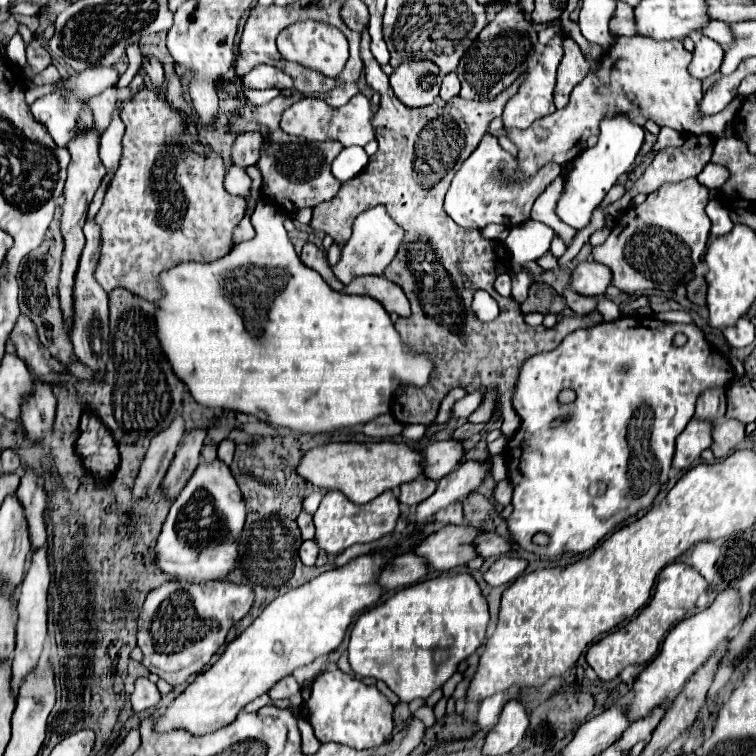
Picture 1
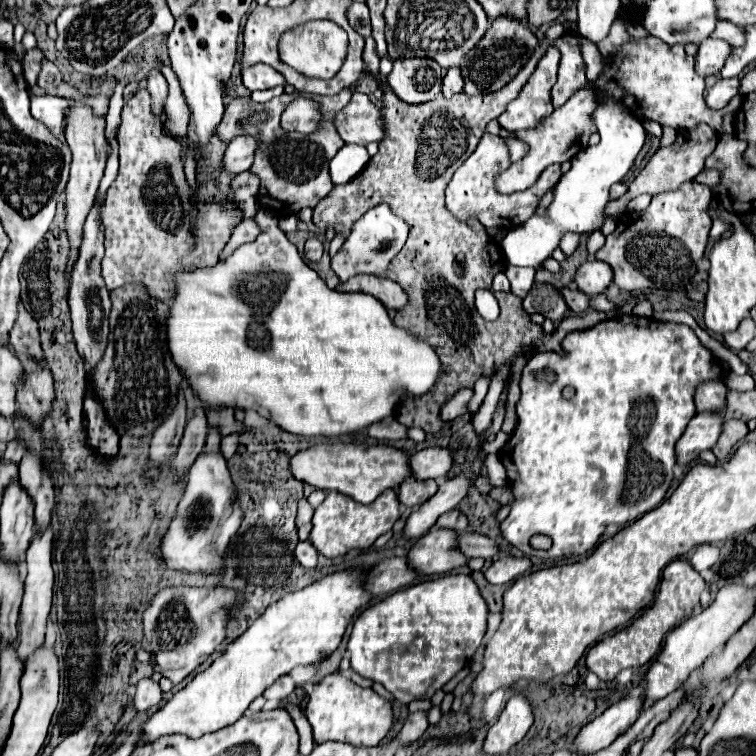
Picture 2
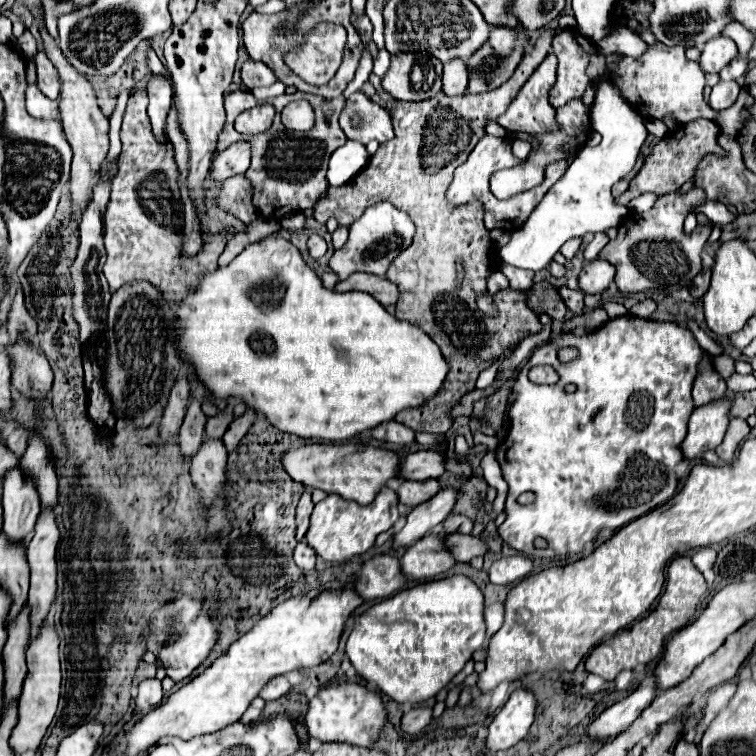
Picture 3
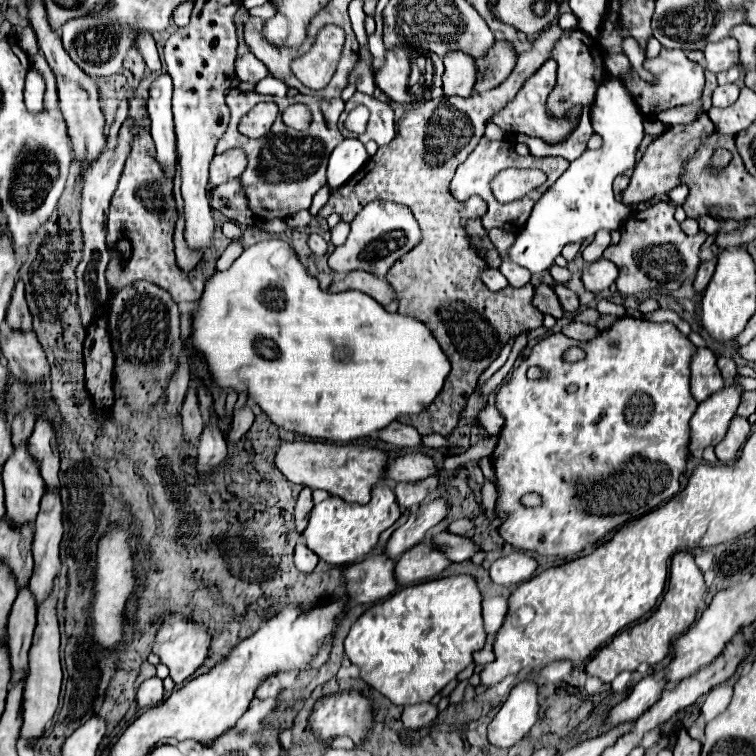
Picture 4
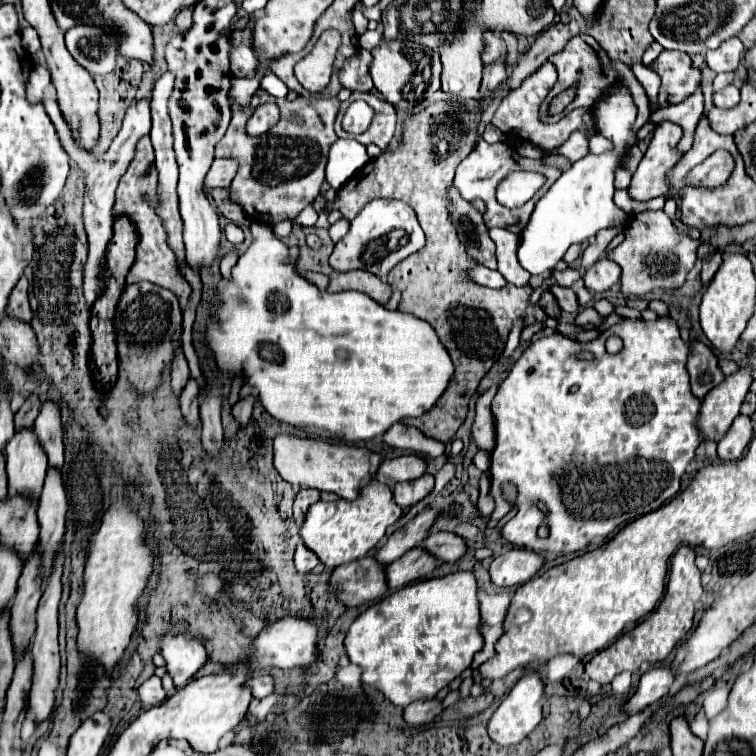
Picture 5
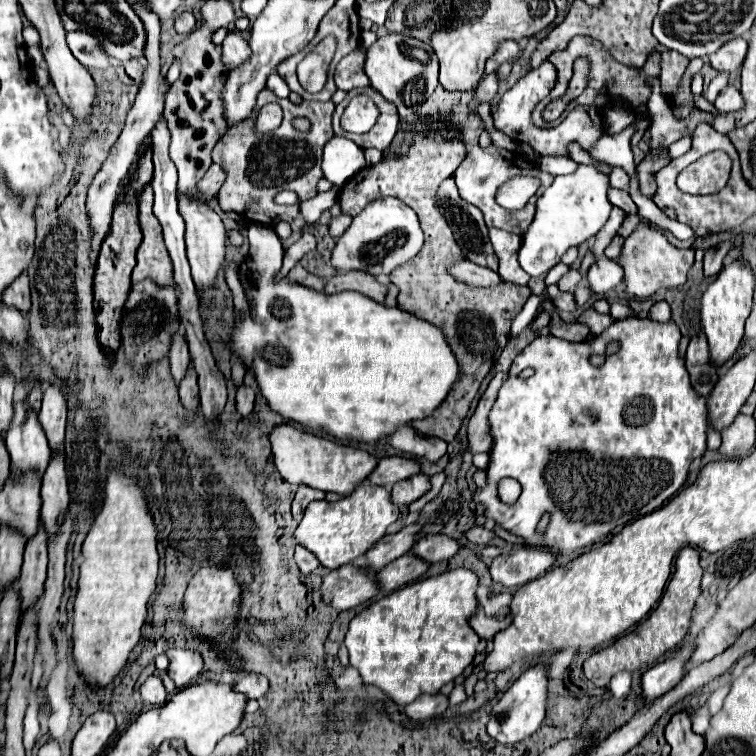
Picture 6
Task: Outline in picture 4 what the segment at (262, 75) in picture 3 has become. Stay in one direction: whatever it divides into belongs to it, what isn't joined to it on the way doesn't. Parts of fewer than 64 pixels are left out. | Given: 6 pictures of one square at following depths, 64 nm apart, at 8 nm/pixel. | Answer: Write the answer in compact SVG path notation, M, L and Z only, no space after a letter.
M248 52L248 54L244 54L242 58L236 60L236 76L242 82L254 82L254 84L258 84L260 80L268 78L270 72L268 72L268 68L260 60L254 58L254 54Z

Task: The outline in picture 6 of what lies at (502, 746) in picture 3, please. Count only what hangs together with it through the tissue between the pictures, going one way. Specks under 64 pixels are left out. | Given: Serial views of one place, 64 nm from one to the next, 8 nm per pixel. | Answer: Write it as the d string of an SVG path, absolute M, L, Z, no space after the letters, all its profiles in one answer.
M540 664L540 666L534 666L530 670L526 670L506 692L504 696L500 698L500 702L492 708L490 712L490 722L488 722L488 734L498 742L498 744L504 744L504 746L512 746L524 738L528 738L530 734L534 734L544 716L546 716L546 684L548 684L548 678L546 678L546 666Z

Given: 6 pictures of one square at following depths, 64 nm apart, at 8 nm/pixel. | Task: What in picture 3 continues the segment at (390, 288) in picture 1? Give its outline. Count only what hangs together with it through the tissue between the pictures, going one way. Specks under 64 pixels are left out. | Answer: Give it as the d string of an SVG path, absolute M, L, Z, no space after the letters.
M366 272L352 274L348 280L338 282L334 290L336 292L354 292L354 290L366 292L366 294L372 294L382 306L392 306L392 304L398 304L398 300L400 300L400 292L398 292L396 284L392 284L386 278L366 274Z

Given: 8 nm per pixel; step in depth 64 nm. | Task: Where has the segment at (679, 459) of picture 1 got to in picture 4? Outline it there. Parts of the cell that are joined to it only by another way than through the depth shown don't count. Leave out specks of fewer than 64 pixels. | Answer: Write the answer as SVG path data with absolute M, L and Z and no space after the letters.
M726 386L722 394L716 394L714 398L708 398L706 402L698 404L690 420L690 454L708 446L716 446L726 436L728 424L740 404L740 396L740 386Z

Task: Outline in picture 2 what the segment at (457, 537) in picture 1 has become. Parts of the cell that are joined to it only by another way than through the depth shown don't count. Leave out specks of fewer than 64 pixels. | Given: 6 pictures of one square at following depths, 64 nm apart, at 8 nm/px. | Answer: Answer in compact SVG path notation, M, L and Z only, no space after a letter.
M458 530L428 532L408 552L410 566L420 574L440 574L464 566L470 558L460 552L458 536Z

